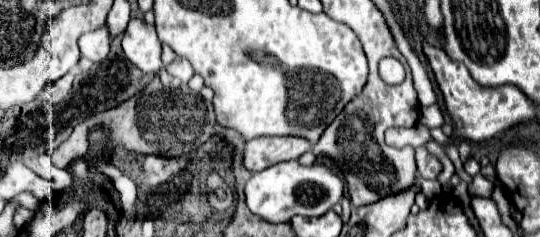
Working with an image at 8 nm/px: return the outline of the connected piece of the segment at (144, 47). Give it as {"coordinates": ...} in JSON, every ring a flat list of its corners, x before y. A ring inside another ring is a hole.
{"coordinates":[[130,20,122,38,122,50,126,58,146,74,158,74,158,70,162,68,162,44,156,36,156,28,146,24,144,20]]}

